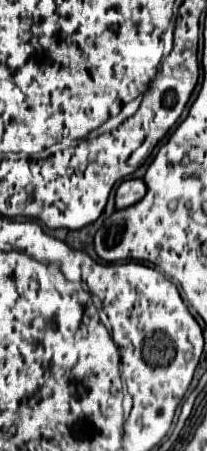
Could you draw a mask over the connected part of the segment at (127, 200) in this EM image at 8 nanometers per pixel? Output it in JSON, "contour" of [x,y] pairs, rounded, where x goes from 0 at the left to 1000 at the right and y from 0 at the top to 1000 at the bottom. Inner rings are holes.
{"contour":[[[618,397],[589,401],[580,415],[560,419],[560,463],[609,463],[647,450],[667,450],[705,428],[705,410],[686,397]]]}

